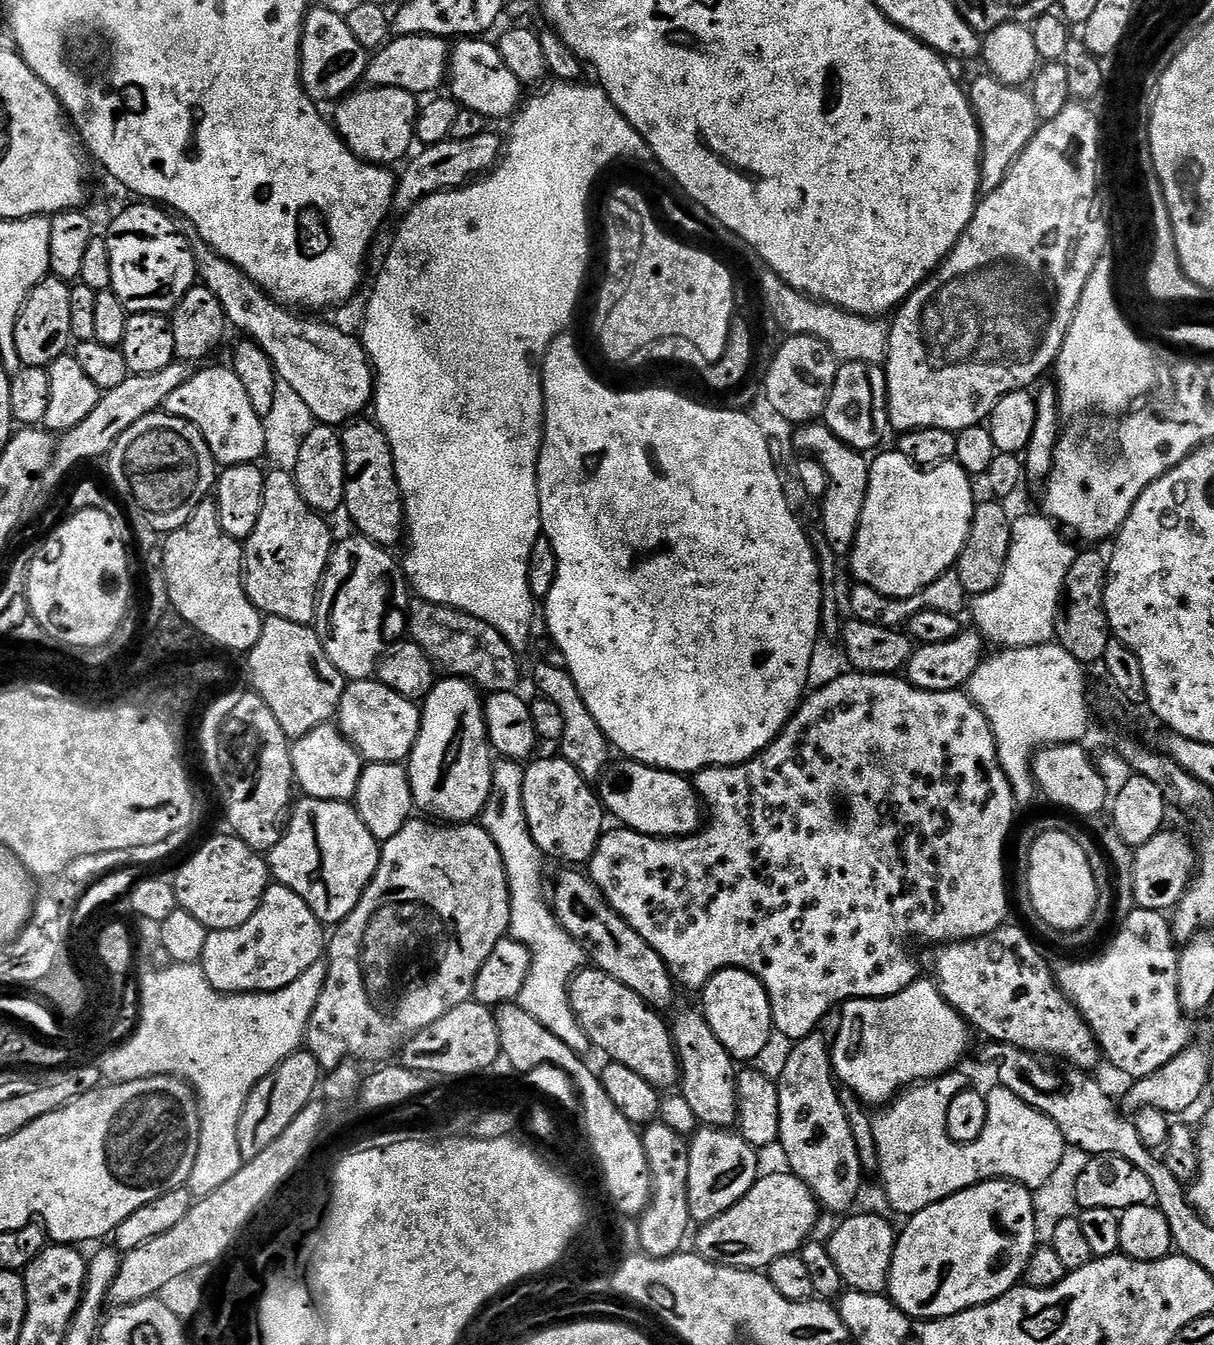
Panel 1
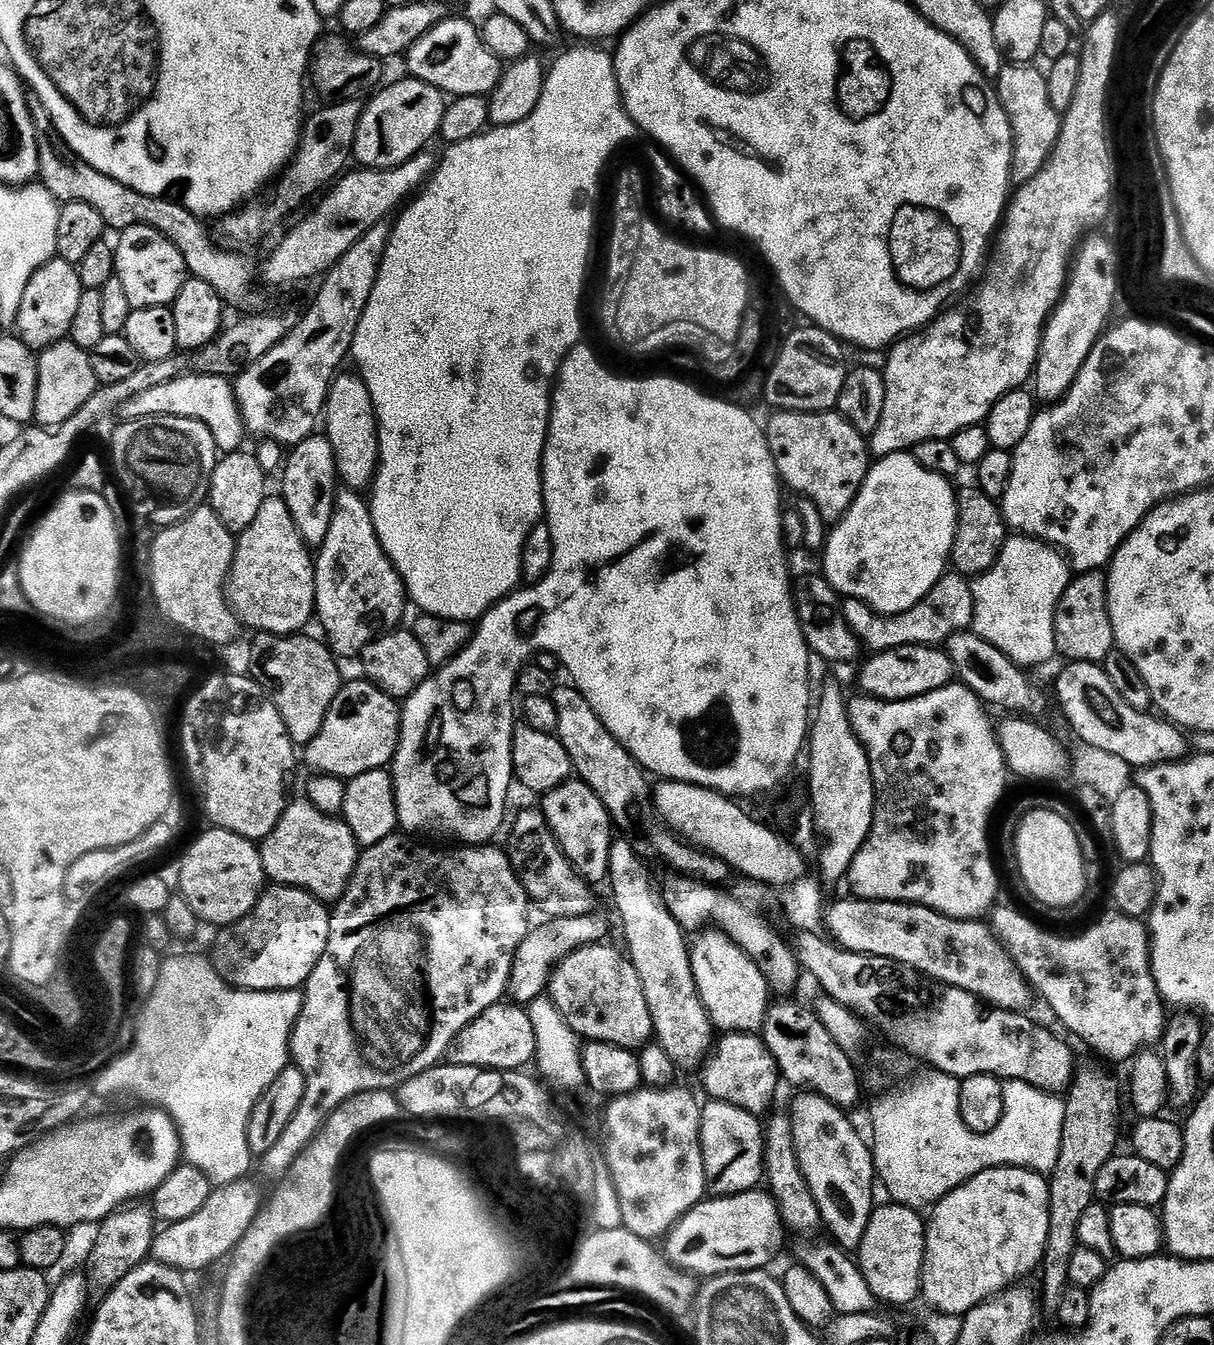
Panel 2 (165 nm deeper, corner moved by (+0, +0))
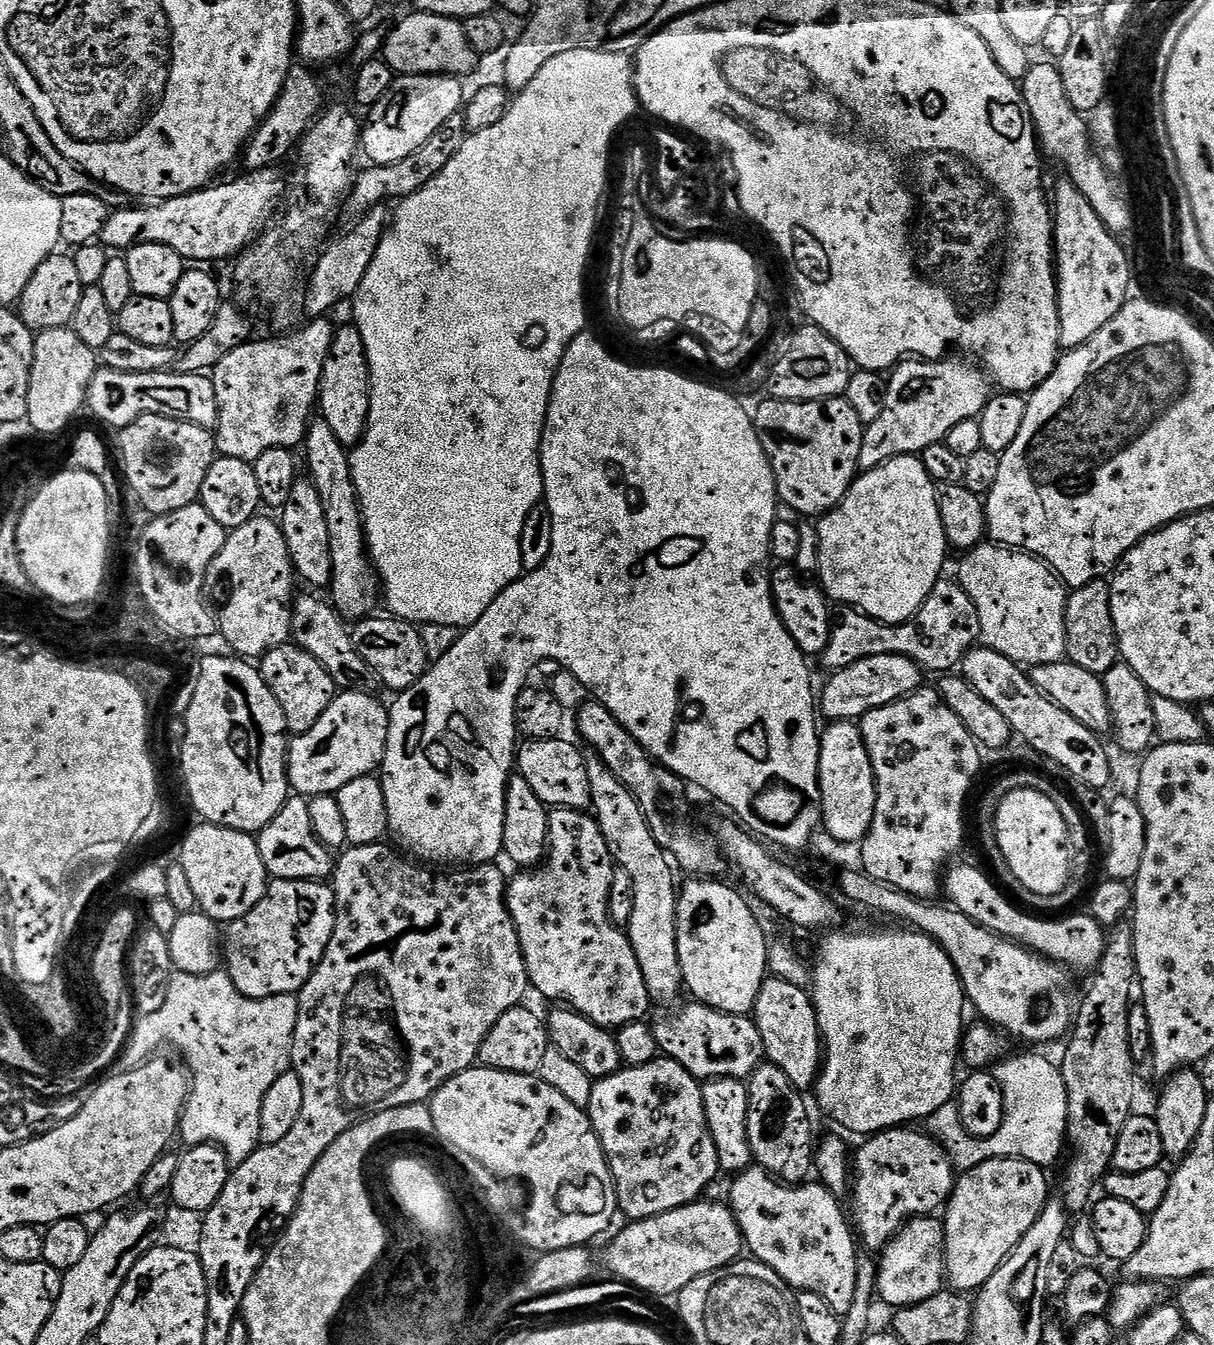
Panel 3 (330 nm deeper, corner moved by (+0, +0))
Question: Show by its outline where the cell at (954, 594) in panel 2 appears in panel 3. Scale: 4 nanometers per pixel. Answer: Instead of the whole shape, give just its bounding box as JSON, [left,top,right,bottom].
[822,578,980,674]

